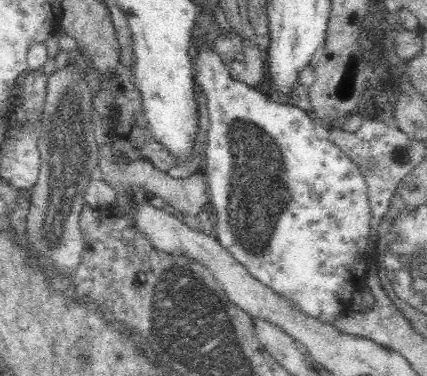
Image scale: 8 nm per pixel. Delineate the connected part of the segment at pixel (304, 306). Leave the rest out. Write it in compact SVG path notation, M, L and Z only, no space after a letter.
M200 44L195 63L195 81L206 96L210 127L205 131L208 140L205 149L206 180L210 187L209 201L212 209L216 210L216 225L214 232L222 247L226 248L246 269L264 285L271 287L278 295L285 297L295 309L306 315L311 315L324 323L334 323L340 315L350 308L352 293L364 285L368 272L368 237L371 227L371 207L368 199L367 185L358 166L342 153L341 149L330 139L320 140L316 135L316 119L309 112L292 104L278 104L267 99L258 87L249 87L246 83L234 79L232 71L222 62L215 46Z

